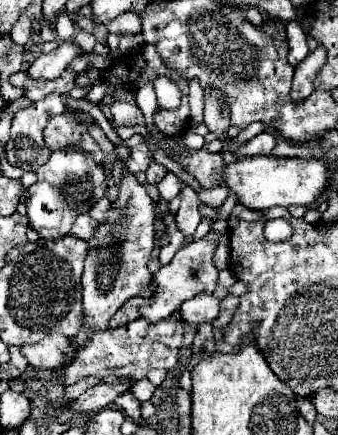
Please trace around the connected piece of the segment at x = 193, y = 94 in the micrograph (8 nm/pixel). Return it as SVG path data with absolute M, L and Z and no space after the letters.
M190 81L190 121L194 125L202 123L204 117L204 93L198 81Z

